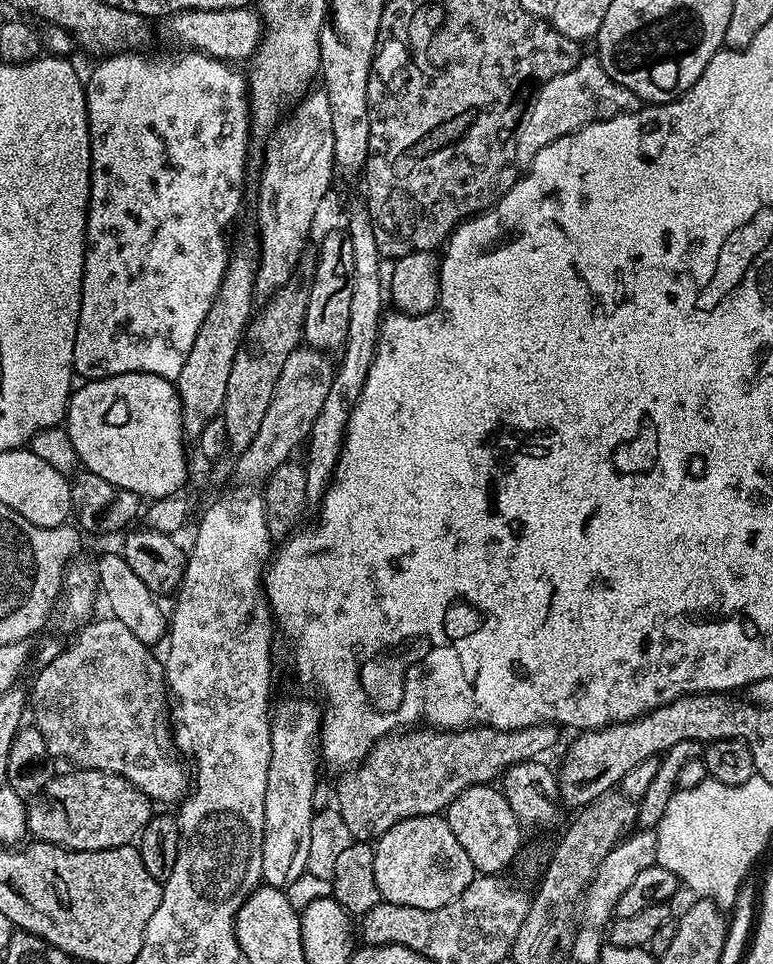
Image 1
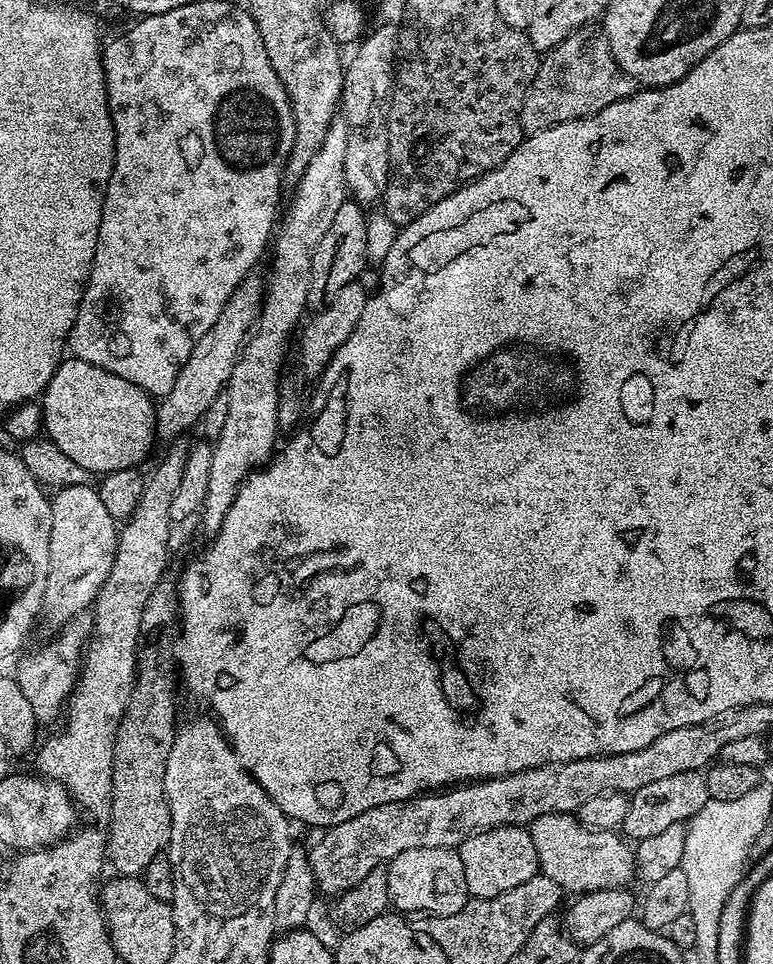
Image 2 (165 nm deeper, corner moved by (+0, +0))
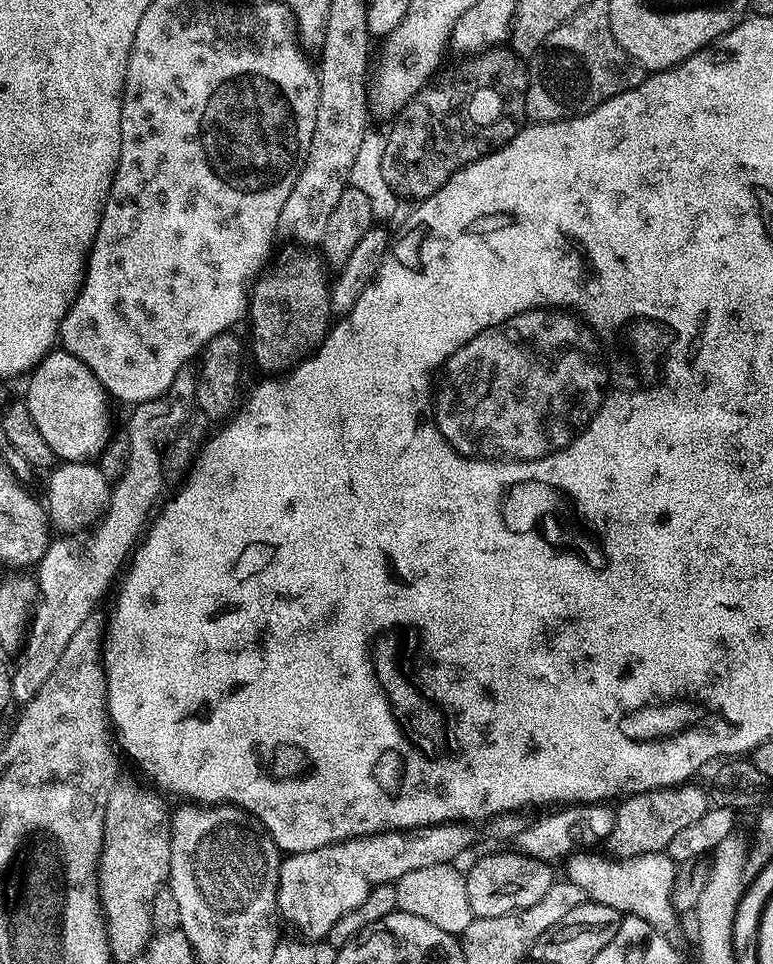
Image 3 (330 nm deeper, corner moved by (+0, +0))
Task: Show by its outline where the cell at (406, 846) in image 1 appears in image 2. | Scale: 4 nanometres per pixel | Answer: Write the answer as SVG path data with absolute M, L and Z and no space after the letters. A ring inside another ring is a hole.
M419 848L418 850L402 850L392 860L389 860L388 869L388 898L391 907L397 913L431 914L433 916L449 916L458 914L462 906L470 899L466 886L466 870L462 870L462 858L454 848Z

